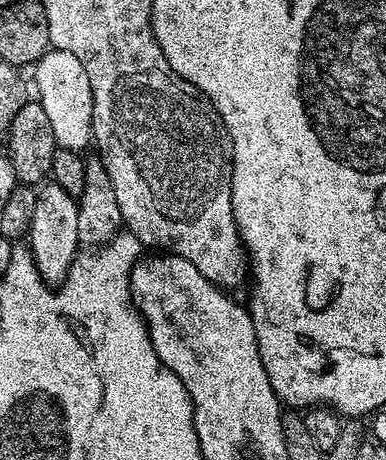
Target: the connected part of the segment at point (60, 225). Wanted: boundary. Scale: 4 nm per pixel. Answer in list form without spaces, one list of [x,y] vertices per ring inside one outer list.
[[[49,181],[39,187],[34,204],[34,220],[26,235],[32,259],[45,286],[58,288],[66,280],[68,270],[77,261],[76,250],[81,249],[78,240],[78,202],[56,182]]]

